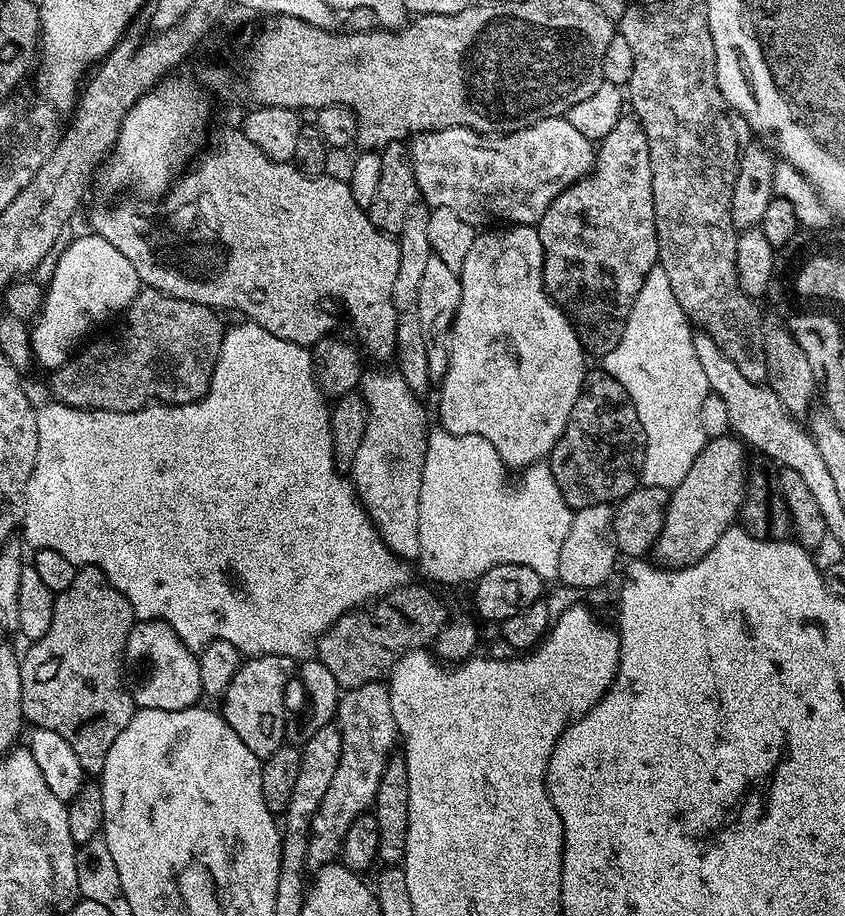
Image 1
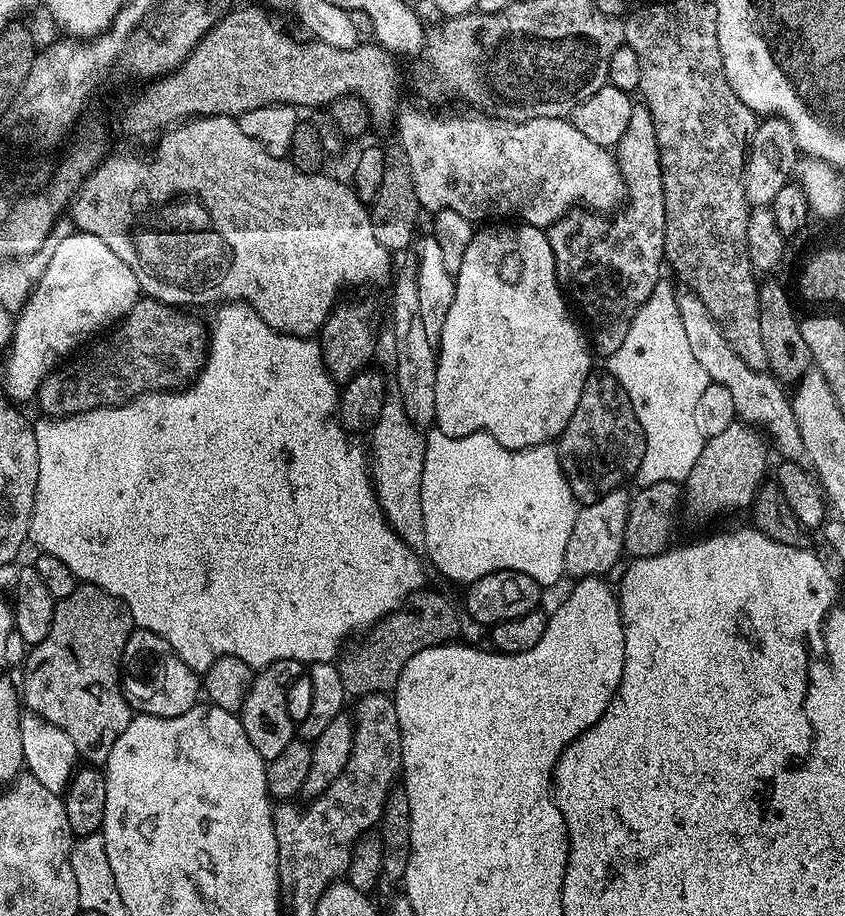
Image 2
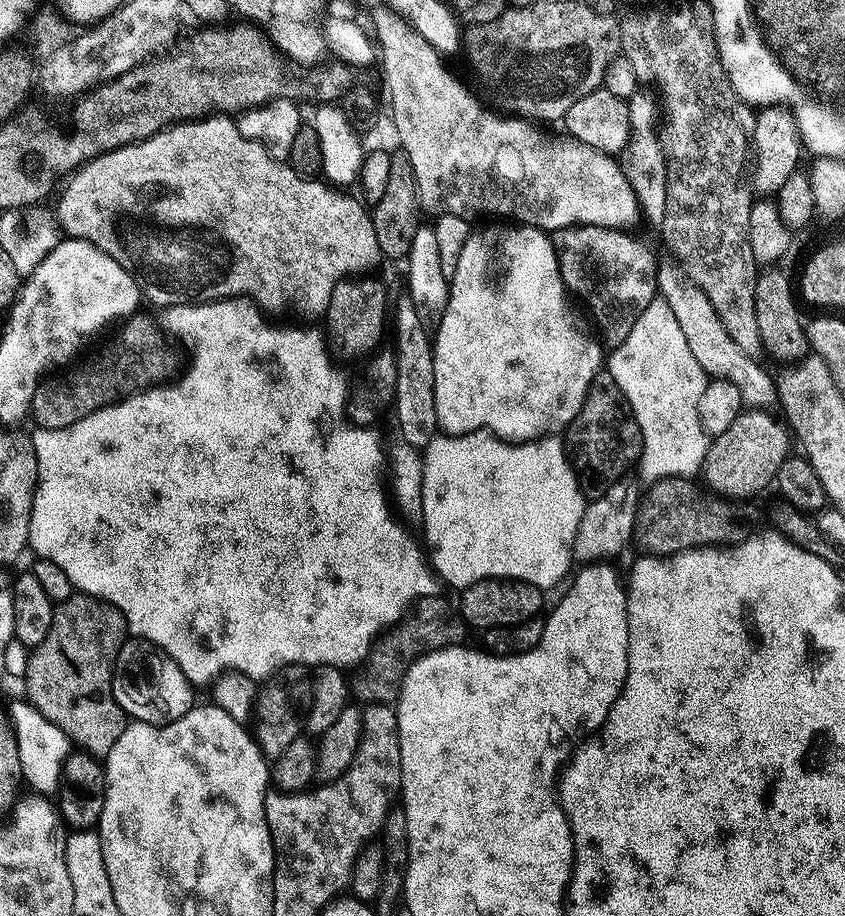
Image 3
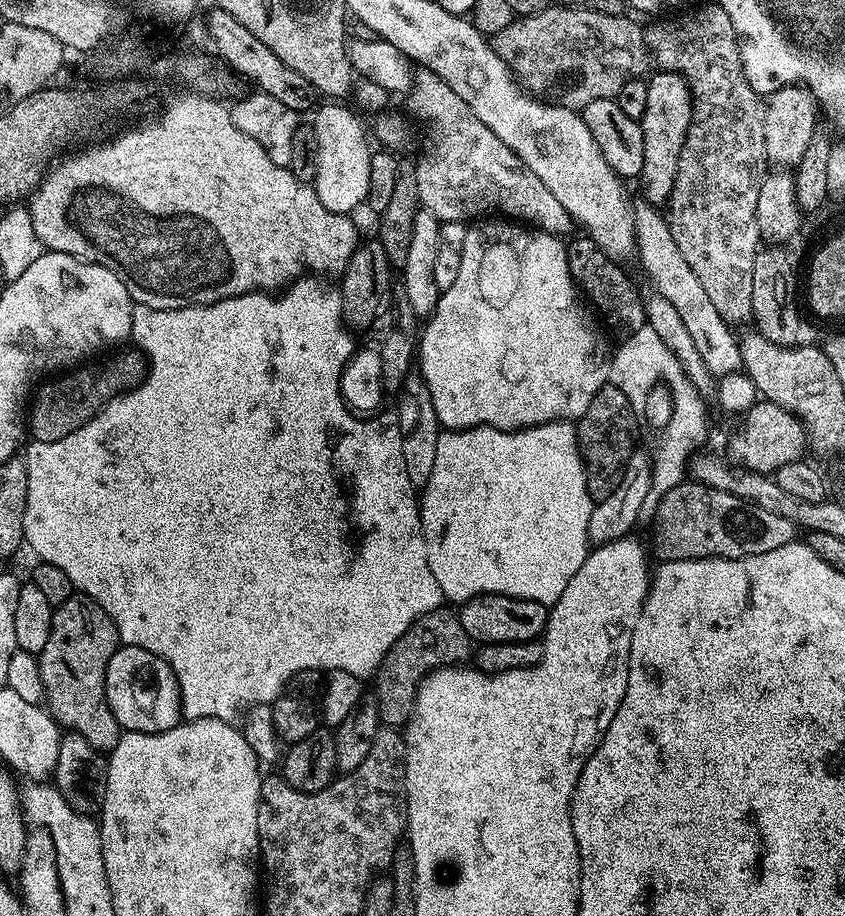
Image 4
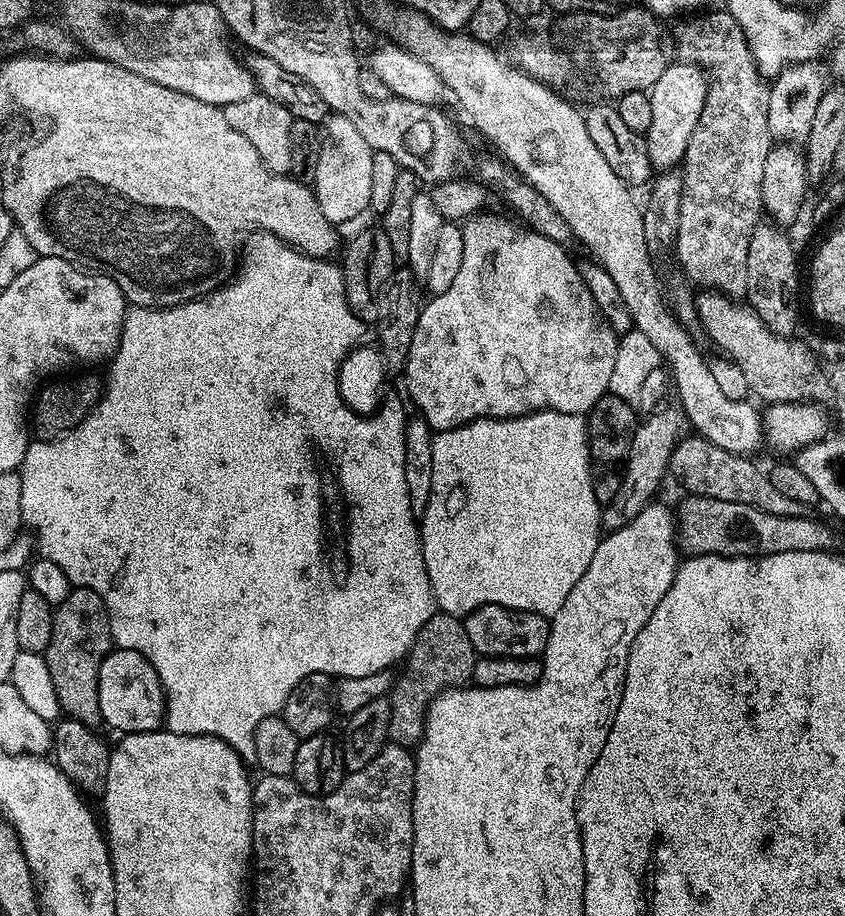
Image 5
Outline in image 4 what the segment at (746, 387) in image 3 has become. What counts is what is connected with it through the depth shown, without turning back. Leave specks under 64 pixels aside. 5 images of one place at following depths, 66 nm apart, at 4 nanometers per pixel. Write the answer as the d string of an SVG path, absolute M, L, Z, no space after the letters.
M639 199L633 203L632 217L634 218L636 249L638 261L646 272L653 288L652 290L670 302L682 319L686 332L693 339L698 354L706 363L706 370L713 377L719 378L739 372L742 368L742 354L737 337L733 336L733 329L725 323L722 314L710 302L702 282L698 281L686 258L679 253L678 244L670 232L667 219L653 205L645 199Z

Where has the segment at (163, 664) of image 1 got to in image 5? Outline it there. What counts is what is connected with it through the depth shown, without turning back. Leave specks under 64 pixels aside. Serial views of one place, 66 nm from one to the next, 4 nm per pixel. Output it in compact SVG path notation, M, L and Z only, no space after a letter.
M116 648L109 652L98 670L98 706L101 721L108 723L116 734L157 731L164 724L164 687L154 666L134 650Z

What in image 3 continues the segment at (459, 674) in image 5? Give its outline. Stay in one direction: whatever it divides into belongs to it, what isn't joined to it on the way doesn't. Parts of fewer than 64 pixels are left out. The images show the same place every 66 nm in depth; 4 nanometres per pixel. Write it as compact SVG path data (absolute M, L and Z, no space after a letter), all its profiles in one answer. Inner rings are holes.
M437 594L419 601L405 615L399 624L388 629L372 645L372 652L358 671L351 677L350 692L360 702L392 704L399 697L400 687L404 681L404 671L420 656L433 652L436 648L450 648L461 643L466 625L457 609L452 608ZM360 672L360 673L359 673Z

